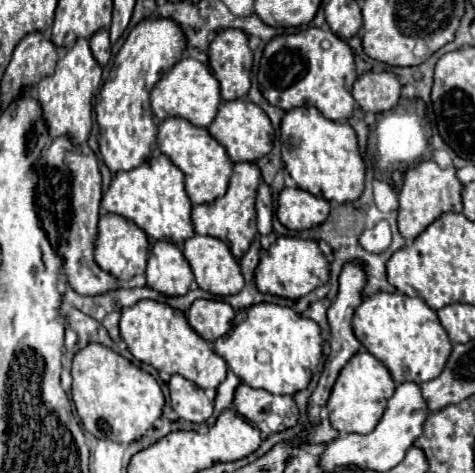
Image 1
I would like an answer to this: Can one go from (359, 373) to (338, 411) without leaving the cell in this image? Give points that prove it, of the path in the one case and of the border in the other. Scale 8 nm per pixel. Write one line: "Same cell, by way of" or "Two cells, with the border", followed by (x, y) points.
Same cell, by way of (341, 411)

